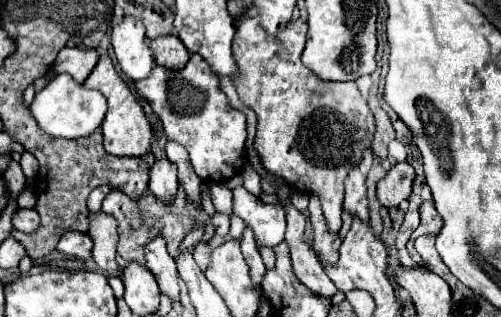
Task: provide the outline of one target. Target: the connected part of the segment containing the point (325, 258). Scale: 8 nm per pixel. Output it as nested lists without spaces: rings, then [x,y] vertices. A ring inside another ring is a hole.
[[[310,197],[308,213],[310,213],[308,219],[310,219],[312,229],[314,229],[312,249],[318,253],[318,261],[326,269],[330,263],[336,263],[336,259],[338,259],[338,247],[340,247],[342,241],[340,241],[338,235],[332,235],[328,231],[328,225],[326,225],[326,221],[322,217],[322,211],[320,211],[318,197]]]

